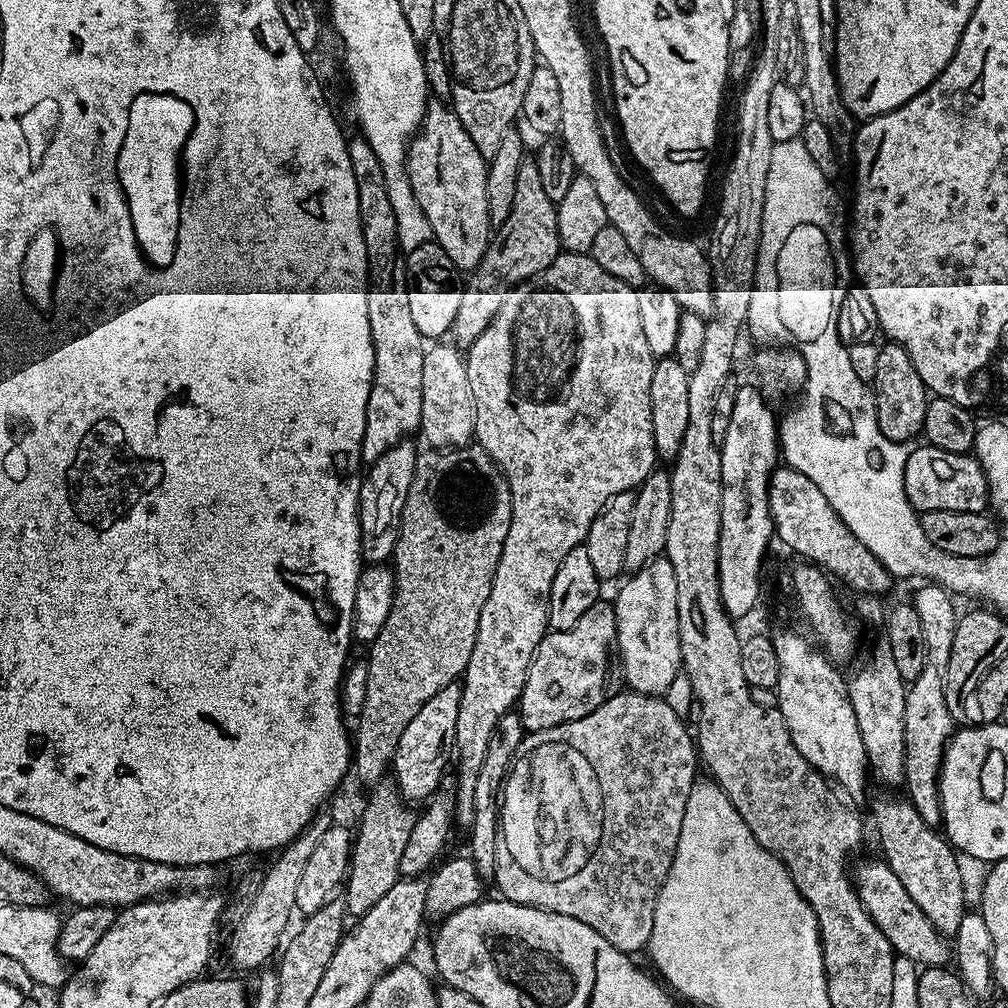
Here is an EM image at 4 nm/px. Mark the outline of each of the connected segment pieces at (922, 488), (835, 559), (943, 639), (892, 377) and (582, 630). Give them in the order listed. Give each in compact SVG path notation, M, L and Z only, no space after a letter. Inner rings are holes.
M929 443L923 447L913 447L906 458L904 489L912 508L921 513L930 510L984 512L989 507L988 483L975 455L966 452L950 454L950 450L938 450Z
M778 466L768 483L768 501L775 539L781 540L790 551L797 552L801 561L868 596L880 596L894 584L894 578L886 566L882 566L882 562L878 562L878 558L874 558L874 554L870 554L870 550L866 550L866 546L862 546L862 542L850 534L846 522L842 522L834 506L826 502L826 494L822 494L822 490L818 490L818 486L814 486L806 474L798 474L798 470L787 466Z
M929 583L920 586L914 597L914 603L918 610L918 618L922 622L922 638L926 646L926 658L922 666L922 674L907 685L906 694L906 766L904 767L904 784L908 792L906 799L918 810L922 822L936 826L941 823L940 819L940 767L944 761L944 749L948 747L954 731L954 721L950 710L946 706L946 690L944 679L946 670L950 670L950 650L954 646L954 630L958 619L958 611L952 605L953 597L944 588L937 584Z
M891 342L879 345L878 362L870 387L876 397L878 430L886 434L886 438L912 442L915 436L919 437L923 433L930 393L922 378L918 378L918 370L914 362L910 362L910 354L906 354L902 346Z
M597 600L594 606L590 606L590 610L586 610L586 614L582 614L582 618L578 618L574 626L570 626L570 630L550 630L542 638L536 657L532 660L530 674L526 674L526 686L522 690L518 705L520 721L528 732L550 730L554 726L586 718L586 714L602 706L606 698L604 687L608 684L608 651L613 651L616 643L616 606L609 601L607 604L606 600Z

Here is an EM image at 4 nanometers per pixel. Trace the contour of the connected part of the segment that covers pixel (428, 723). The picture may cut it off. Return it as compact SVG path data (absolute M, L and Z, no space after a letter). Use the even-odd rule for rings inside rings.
M459 683L446 686L414 714L410 726L402 733L398 741L396 753L392 759L391 771L394 773L394 783L401 796L409 802L427 801L436 795L436 789L445 783L444 771L448 768L456 747L456 731L458 730L458 706L462 702Z

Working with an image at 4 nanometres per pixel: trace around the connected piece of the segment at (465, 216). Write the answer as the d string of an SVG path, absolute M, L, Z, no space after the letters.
M429 99L428 111L408 145L406 171L414 198L430 222L435 243L446 250L461 273L471 273L488 249L490 225L486 206L488 160L466 134L462 122L445 101Z

